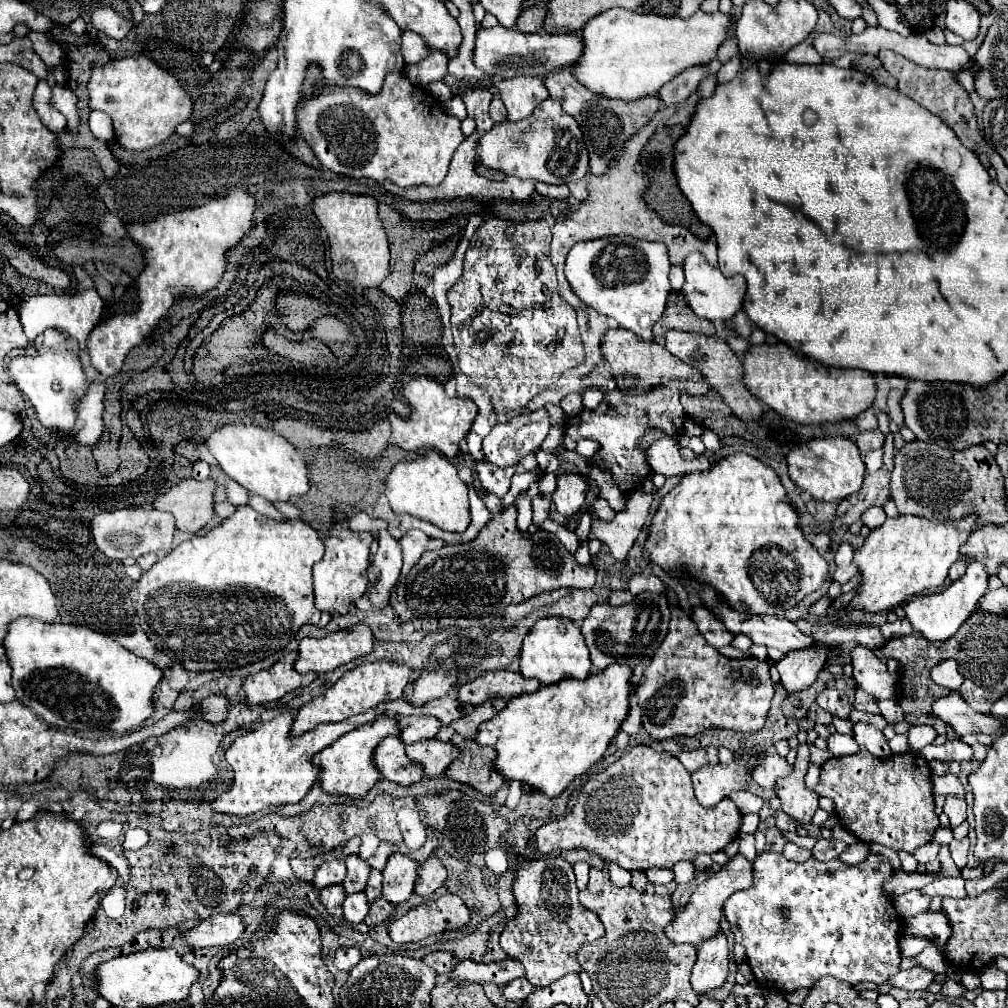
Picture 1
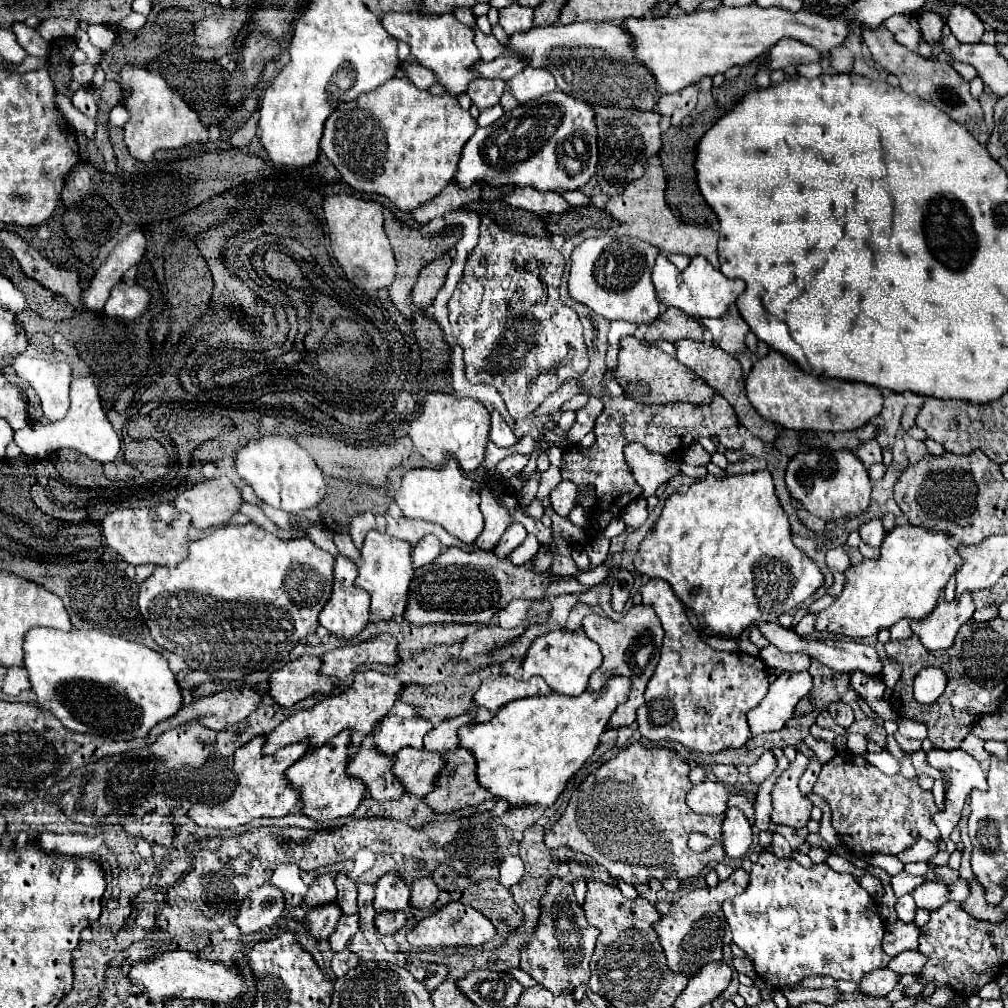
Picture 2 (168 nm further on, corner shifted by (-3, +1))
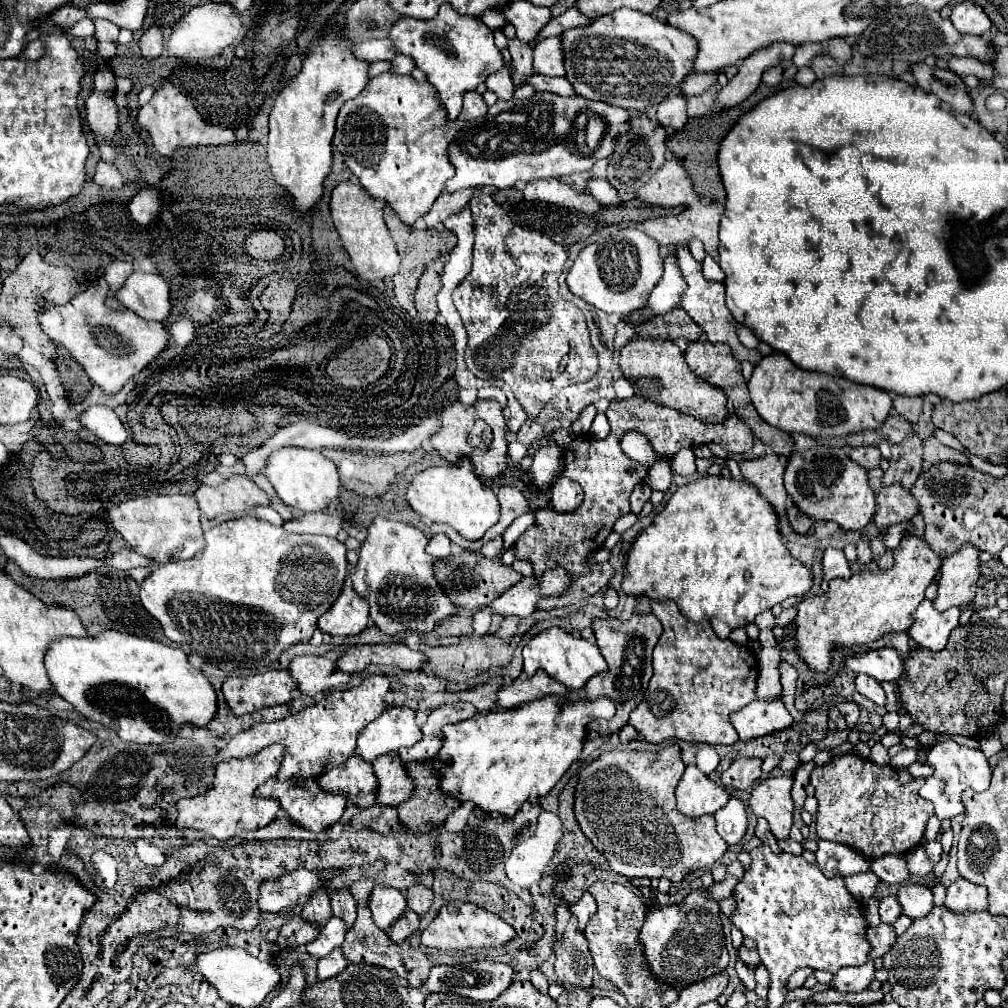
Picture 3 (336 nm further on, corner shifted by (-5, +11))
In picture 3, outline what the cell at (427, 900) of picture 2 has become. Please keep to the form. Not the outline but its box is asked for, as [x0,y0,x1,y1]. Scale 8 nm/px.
[405,883,433,917]

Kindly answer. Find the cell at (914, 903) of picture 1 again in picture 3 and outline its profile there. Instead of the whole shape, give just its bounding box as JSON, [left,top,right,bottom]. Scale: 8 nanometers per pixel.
[879,895,901,925]

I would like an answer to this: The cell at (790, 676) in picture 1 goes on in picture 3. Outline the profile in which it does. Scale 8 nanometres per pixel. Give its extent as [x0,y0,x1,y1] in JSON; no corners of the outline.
[731,699,793,741]

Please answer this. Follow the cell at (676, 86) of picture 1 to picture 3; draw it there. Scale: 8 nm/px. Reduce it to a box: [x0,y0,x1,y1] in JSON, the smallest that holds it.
[657,95,687,133]

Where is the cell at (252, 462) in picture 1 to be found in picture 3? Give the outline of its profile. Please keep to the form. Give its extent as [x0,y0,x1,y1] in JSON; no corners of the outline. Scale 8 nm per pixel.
[265,447,341,513]

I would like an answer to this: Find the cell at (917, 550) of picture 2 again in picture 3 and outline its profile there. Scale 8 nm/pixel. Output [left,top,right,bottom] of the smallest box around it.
[793,535,941,673]

